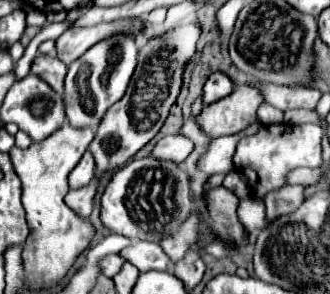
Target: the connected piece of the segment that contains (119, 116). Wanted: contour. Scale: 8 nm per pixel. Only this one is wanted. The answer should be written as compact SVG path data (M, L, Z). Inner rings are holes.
M190 22L190 24L166 30L150 38L140 48L138 64L136 64L136 70L126 94L122 96L120 102L110 106L110 110L104 114L98 126L98 132L90 144L90 152L100 172L126 164L144 144L148 144L160 132L164 120L170 114L172 104L176 102L180 94L186 66L198 52L196 42L200 34L202 34L200 24Z

